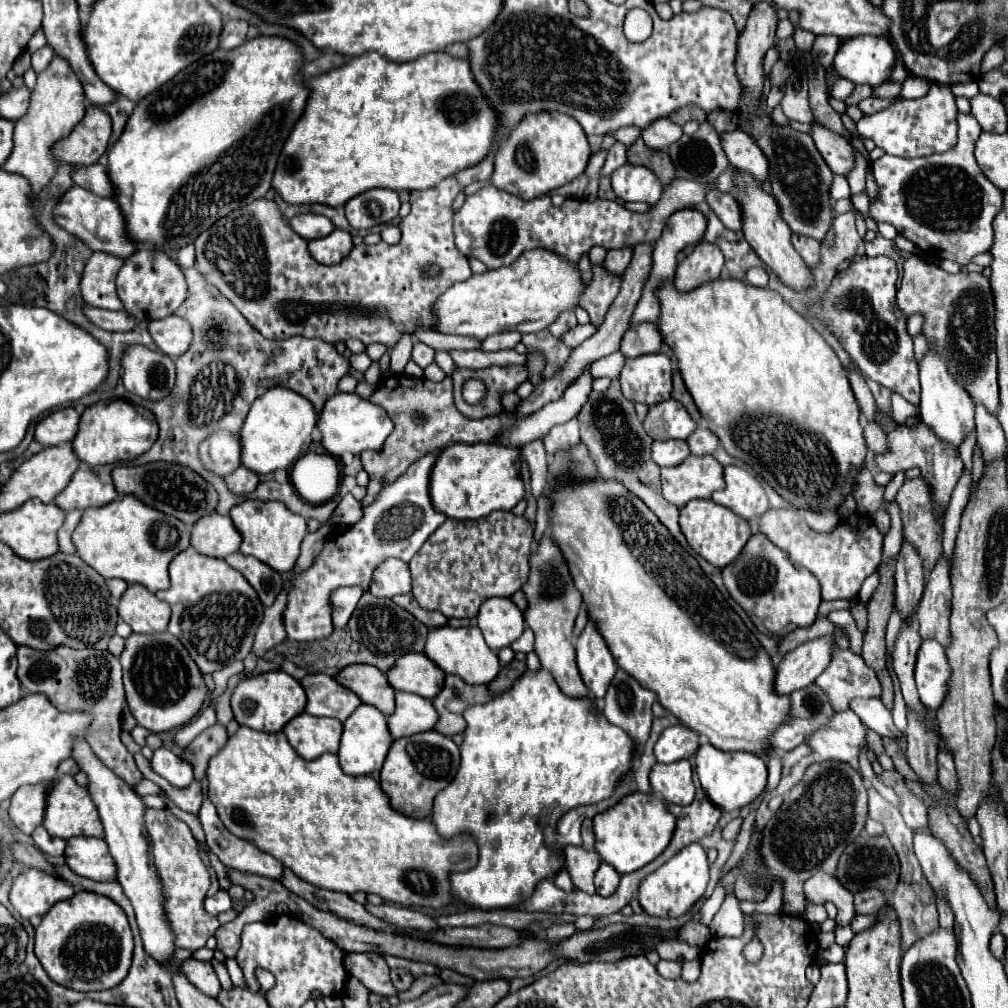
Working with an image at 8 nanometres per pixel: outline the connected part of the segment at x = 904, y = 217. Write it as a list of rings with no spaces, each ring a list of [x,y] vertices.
[[[959,113],[957,123],[959,141],[947,153],[919,159],[883,155],[879,161],[873,161],[881,201],[871,205],[871,217],[875,221],[889,221],[897,227],[899,235],[929,255],[967,265],[971,257],[989,251],[993,243],[991,223],[1001,211],[1003,193],[983,175],[973,157],[973,147],[981,133],[977,119]]]

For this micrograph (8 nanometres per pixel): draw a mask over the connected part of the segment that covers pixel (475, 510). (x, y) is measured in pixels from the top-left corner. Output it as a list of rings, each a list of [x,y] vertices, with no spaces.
[[[497,443],[447,445],[431,473],[431,497],[437,511],[451,519],[481,519],[491,511],[509,511],[525,495],[519,449]]]

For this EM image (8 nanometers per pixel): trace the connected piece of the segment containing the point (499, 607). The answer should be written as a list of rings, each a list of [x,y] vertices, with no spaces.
[[[503,597],[483,601],[477,615],[477,625],[483,631],[485,643],[493,651],[509,647],[515,639],[521,637],[525,629],[523,613],[519,611],[519,607],[511,599]]]

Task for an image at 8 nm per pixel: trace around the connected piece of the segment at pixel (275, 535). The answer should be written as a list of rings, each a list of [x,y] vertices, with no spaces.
[[[247,499],[231,509],[231,519],[243,537],[243,543],[239,547],[241,553],[257,557],[277,573],[287,573],[293,569],[297,561],[299,545],[307,533],[307,521],[303,517],[289,513],[289,509],[285,509],[285,505],[277,501]]]

